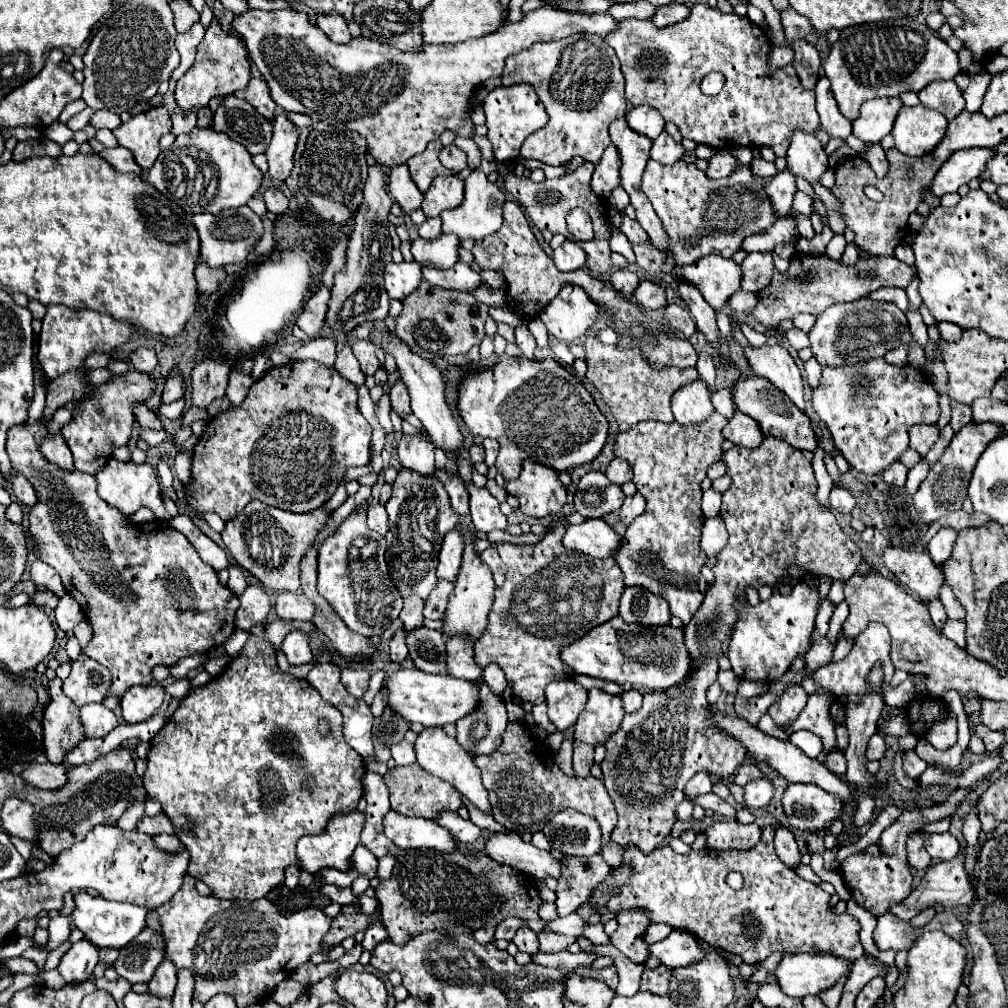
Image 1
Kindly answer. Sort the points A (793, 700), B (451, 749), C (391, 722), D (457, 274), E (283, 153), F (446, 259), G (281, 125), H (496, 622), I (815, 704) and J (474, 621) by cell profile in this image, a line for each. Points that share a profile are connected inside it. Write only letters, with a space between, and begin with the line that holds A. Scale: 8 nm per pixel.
A
B
C
D
E G
F
H
I
J

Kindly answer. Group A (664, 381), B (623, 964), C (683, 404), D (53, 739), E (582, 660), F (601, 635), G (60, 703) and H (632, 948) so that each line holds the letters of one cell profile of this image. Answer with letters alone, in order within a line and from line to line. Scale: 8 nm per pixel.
A
B
C
D G
E F
H

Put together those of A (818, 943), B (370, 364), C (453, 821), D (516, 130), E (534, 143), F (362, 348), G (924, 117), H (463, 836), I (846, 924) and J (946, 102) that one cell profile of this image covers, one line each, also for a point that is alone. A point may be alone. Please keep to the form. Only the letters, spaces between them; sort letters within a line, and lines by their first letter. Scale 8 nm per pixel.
A I
B F
C H
D
E
G
J

